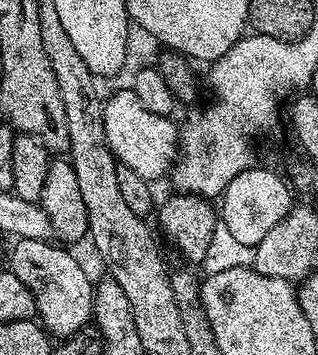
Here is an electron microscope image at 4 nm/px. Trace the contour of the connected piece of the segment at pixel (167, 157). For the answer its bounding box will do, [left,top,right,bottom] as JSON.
[104,87,178,183]

